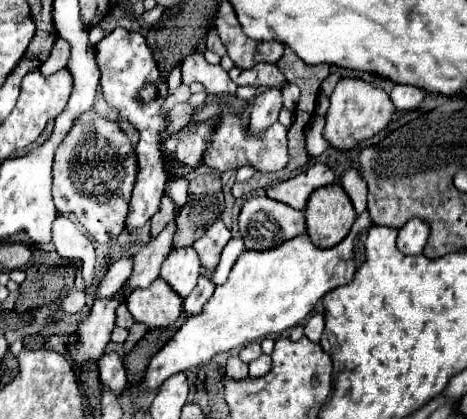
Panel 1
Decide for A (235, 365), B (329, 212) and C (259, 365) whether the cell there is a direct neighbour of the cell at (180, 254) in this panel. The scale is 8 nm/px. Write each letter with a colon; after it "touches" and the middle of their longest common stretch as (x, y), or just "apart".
A: apart
B: apart
C: apart

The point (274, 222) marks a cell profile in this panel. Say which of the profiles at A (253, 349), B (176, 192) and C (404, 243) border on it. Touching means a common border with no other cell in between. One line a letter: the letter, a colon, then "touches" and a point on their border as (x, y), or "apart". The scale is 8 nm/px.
A: apart
B: apart
C: apart

